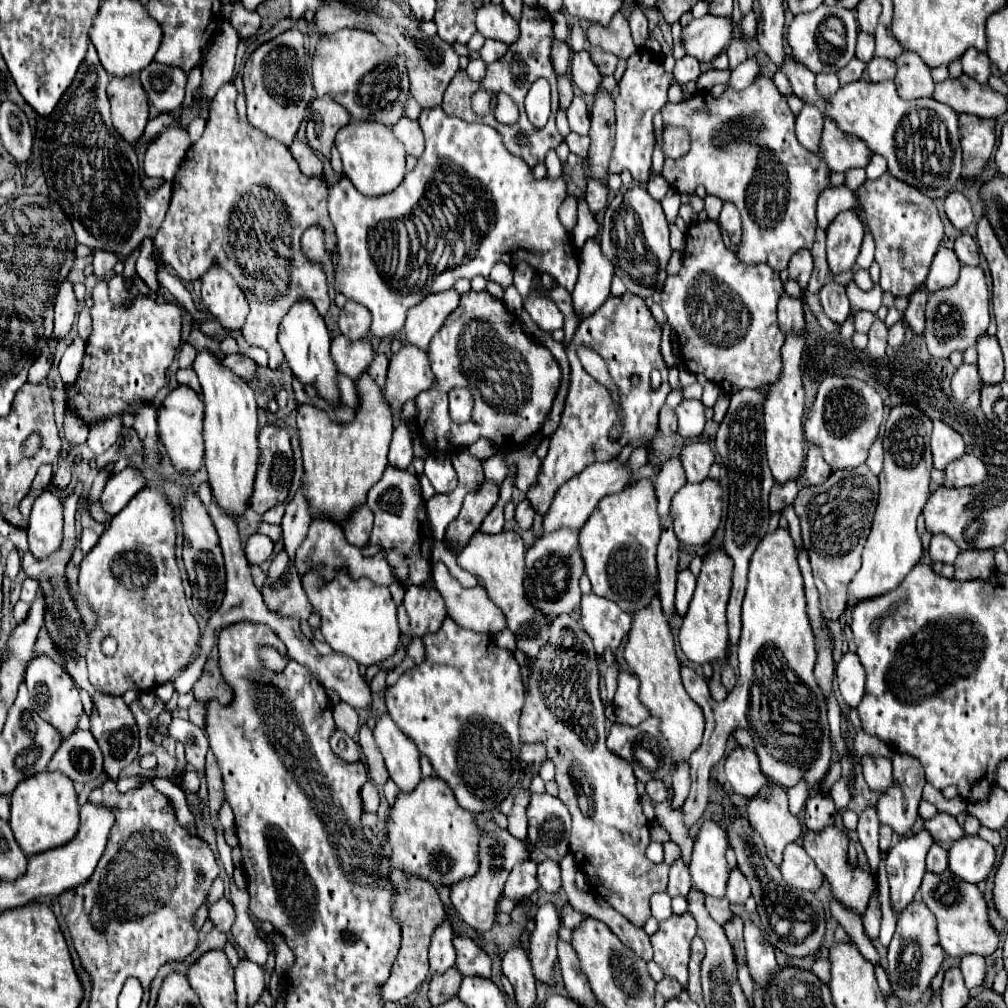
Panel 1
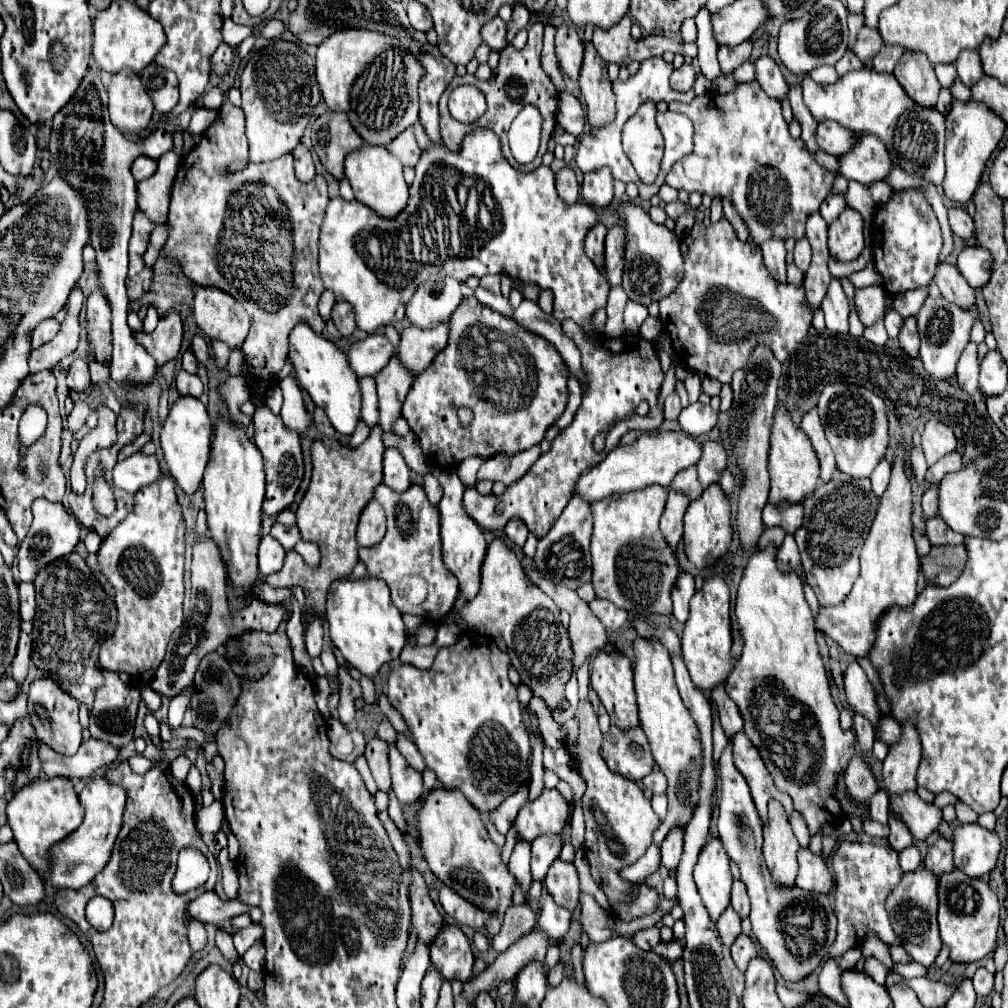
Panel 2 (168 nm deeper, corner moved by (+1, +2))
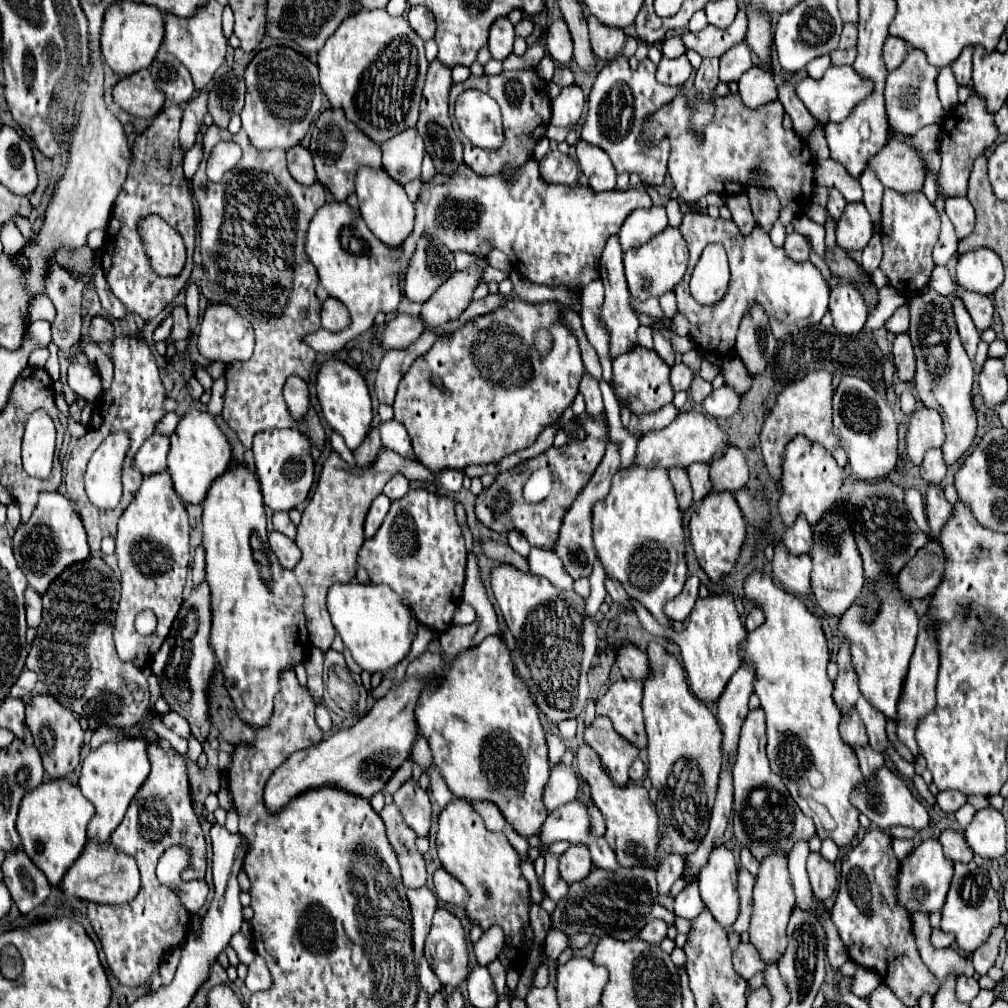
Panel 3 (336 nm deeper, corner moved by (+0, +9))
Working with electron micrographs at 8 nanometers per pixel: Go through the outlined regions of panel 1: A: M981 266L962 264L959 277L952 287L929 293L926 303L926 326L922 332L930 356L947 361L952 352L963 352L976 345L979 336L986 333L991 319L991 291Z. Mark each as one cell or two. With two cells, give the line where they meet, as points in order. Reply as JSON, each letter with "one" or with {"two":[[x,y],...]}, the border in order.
{"A":"one"}

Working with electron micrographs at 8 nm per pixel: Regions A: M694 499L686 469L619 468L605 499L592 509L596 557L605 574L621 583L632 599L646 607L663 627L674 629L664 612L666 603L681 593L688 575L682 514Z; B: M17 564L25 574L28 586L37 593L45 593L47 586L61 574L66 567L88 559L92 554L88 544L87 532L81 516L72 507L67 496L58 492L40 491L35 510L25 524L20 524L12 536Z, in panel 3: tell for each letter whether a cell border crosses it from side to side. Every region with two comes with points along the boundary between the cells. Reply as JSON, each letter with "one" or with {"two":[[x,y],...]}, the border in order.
{"A":{"two":[[668,470],[667,476],[672,485],[681,514]]},"B":"one"}

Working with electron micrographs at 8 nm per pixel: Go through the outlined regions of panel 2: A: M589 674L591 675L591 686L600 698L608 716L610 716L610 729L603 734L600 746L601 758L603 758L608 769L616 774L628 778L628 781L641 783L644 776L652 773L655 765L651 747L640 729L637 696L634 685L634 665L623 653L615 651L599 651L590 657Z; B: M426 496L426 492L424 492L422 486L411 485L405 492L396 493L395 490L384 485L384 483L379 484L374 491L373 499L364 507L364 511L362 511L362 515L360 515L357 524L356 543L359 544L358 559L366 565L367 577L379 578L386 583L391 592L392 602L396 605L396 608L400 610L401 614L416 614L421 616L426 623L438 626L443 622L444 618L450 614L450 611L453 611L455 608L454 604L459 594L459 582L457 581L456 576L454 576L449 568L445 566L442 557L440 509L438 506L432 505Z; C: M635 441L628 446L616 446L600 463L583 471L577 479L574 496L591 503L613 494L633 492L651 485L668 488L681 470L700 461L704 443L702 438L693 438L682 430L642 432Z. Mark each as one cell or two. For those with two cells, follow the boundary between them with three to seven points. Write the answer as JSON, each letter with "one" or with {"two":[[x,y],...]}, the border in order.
{"A":{"two":[[612,726],[614,725],[620,729],[638,728]]},"B":{"two":[[373,499],[383,508],[385,513],[385,533],[375,544],[359,547]]},"C":"one"}

